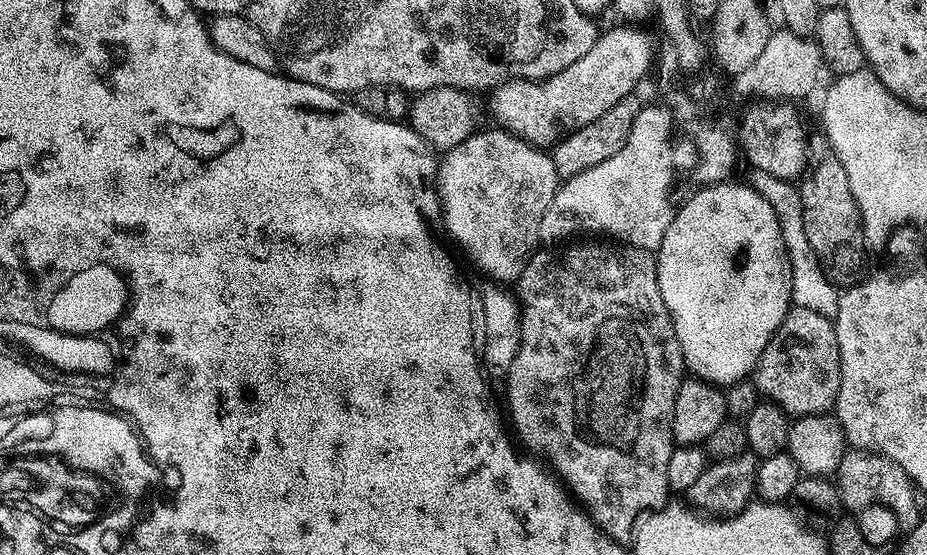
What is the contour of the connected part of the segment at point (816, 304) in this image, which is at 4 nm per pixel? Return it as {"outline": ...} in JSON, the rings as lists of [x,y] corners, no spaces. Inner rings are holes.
{"outline":[[[752,168],[749,173],[749,184],[756,193],[761,194],[762,198],[770,203],[778,218],[779,229],[782,230],[782,242],[786,246],[787,260],[790,262],[793,305],[834,320],[840,309],[840,292],[837,285],[824,271],[817,252],[807,239],[799,187],[793,181],[776,178],[774,174],[769,174],[766,170]]]}

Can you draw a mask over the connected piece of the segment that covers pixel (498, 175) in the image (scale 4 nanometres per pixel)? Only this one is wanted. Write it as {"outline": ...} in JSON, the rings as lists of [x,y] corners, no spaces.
{"outline":[[[495,130],[496,132],[480,131],[473,131],[472,135],[466,137],[460,145],[454,146],[453,149],[439,157],[434,183],[436,183],[436,192],[440,195],[438,204],[442,209],[443,227],[445,229],[448,227],[449,234],[460,243],[461,250],[476,263],[476,268],[480,271],[477,273],[483,274],[493,282],[499,282],[501,285],[508,286],[511,280],[512,283],[519,281],[522,270],[528,265],[528,259],[531,258],[533,252],[537,251],[538,245],[541,243],[540,227],[542,226],[542,214],[546,214],[548,207],[552,205],[552,199],[558,187],[558,177],[552,157],[545,149],[535,148],[533,144],[527,144],[526,141],[519,140],[512,133],[503,130]]]}

